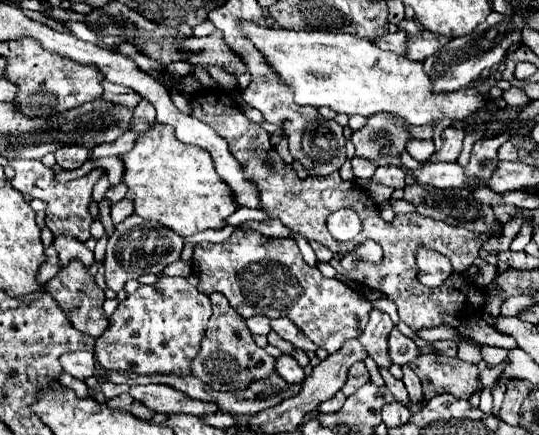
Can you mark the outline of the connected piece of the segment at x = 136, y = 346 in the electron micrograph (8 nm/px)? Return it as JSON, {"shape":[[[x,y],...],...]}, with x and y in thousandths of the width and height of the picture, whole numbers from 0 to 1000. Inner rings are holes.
{"shape":[[[299,634],[284,657],[258,657],[206,726],[206,759],[180,777],[176,823],[202,855],[354,864],[354,828],[391,731],[391,690],[343,639]]]}

